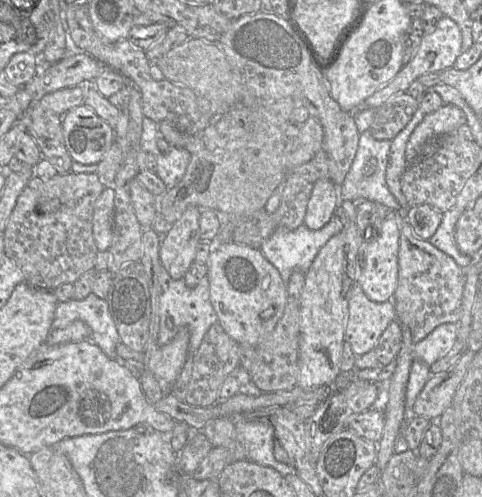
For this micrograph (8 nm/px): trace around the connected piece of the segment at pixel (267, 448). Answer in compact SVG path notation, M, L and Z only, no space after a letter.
M239 415L233 419L237 441L246 450L246 458L272 467L284 477L296 472L294 466L278 461L274 456L274 428L269 419Z

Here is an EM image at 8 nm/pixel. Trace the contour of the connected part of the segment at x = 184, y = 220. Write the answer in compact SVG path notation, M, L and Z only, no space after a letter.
M196 206L187 208L162 237L160 260L173 279L184 279L187 270L196 261L201 211Z

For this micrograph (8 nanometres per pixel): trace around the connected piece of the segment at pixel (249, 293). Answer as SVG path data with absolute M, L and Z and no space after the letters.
M227 241L215 245L206 263L210 300L224 331L239 345L256 347L279 322L289 302L286 282L259 248Z

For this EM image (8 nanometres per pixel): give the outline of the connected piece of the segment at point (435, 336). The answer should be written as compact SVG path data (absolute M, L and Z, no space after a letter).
M458 323L437 326L428 336L413 345L414 360L428 366L444 357L457 338Z

